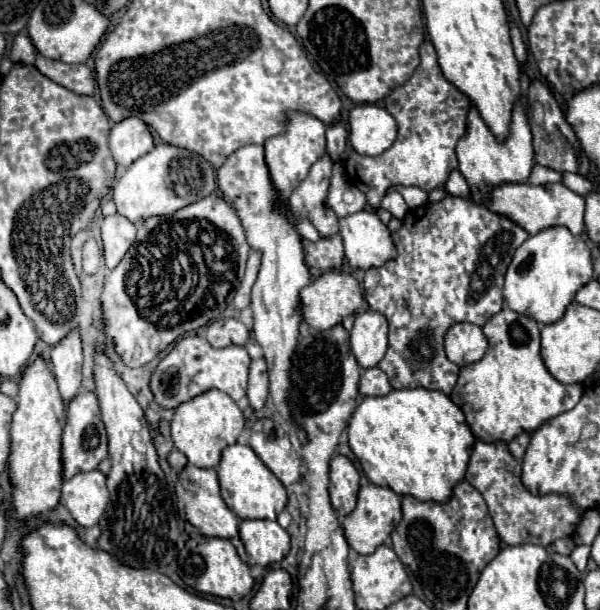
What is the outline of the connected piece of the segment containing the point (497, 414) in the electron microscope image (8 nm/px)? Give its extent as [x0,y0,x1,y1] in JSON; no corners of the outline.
[450,309,582,443]

